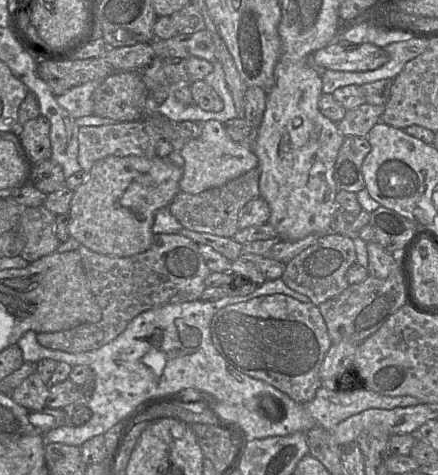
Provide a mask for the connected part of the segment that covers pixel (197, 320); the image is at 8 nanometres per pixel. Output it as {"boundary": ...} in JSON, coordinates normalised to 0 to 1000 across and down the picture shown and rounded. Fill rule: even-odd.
{"boundary":[[[635,585],[610,589],[575,617],[559,623],[511,623],[489,636],[452,629],[406,640],[381,640],[329,655],[299,674],[288,693],[258,718],[221,737],[203,741],[155,743],[112,735],[89,724],[84,718],[87,701],[78,697],[59,699],[39,722],[50,737],[57,762],[87,766],[98,756],[119,756],[135,764],[155,764],[164,773],[199,768],[217,787],[217,819],[199,848],[199,857],[210,867],[208,882],[187,897],[139,897],[114,907],[100,918],[103,939],[116,933],[144,933],[185,941],[199,926],[224,916],[237,916],[272,886],[281,884],[281,893],[288,882],[297,880],[320,861],[368,846],[461,848],[484,867],[500,891],[541,907],[562,931],[616,918],[653,918],[678,907],[699,912],[719,897],[733,897],[749,907],[758,907],[783,884],[845,859],[890,863],[904,857],[929,857],[961,848],[954,838],[934,832],[877,834],[836,817],[779,821],[735,813],[724,821],[719,836],[710,844],[683,848],[628,815],[539,781],[502,747],[484,720],[479,705],[482,672],[498,653],[518,642],[562,636],[591,623],[621,619],[648,619],[689,638],[712,638],[701,623],[662,608],[642,585]],[[600,834],[626,838],[630,848],[639,853],[639,865],[628,857],[630,865],[612,865],[603,872],[603,863],[596,859]]]}

